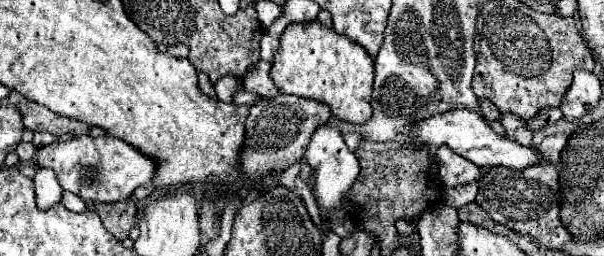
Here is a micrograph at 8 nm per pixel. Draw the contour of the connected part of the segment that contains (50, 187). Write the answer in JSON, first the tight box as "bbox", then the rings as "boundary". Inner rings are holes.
{"bbox":[33,168,61,210],"boundary":[[[37,168],[37,174],[33,178],[35,182],[35,196],[37,196],[37,206],[41,210],[51,208],[53,204],[57,204],[61,200],[61,186],[57,182],[57,178],[53,176],[51,168]]]}

